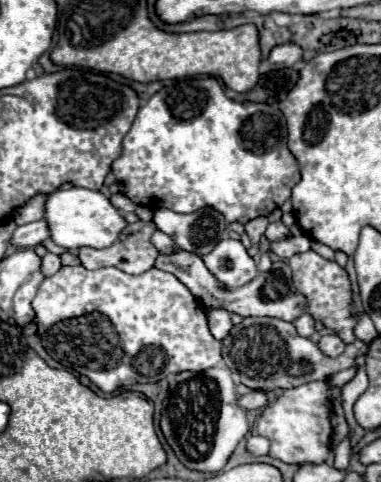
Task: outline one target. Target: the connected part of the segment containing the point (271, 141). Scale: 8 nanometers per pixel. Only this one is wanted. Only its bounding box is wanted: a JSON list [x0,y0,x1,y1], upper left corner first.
[112,77,300,223]

